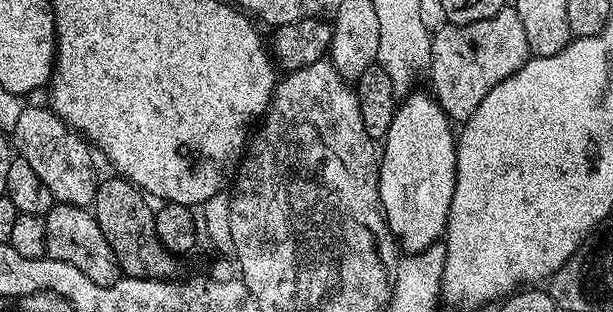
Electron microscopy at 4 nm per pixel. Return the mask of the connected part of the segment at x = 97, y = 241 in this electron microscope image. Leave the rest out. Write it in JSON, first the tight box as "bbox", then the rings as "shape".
{"bbox":[46,203,120,285],"shape":[[[55,203],[46,214],[46,256],[60,263],[72,263],[76,271],[84,271],[88,279],[97,285],[111,285],[120,276],[118,260],[100,231],[100,223],[94,218],[89,208],[80,205]]]}

